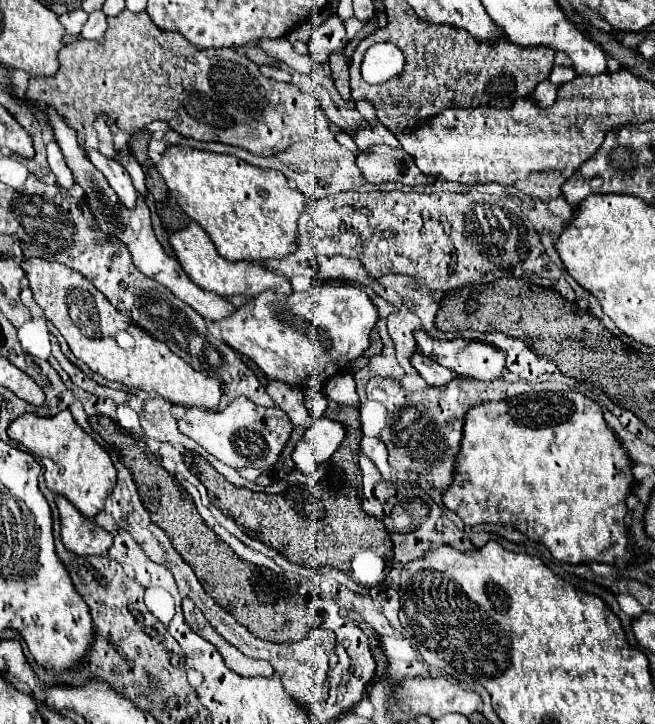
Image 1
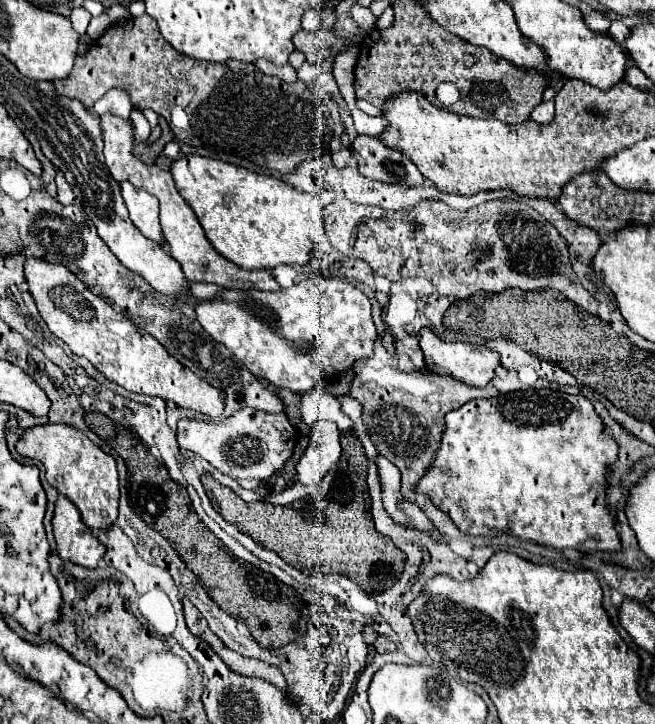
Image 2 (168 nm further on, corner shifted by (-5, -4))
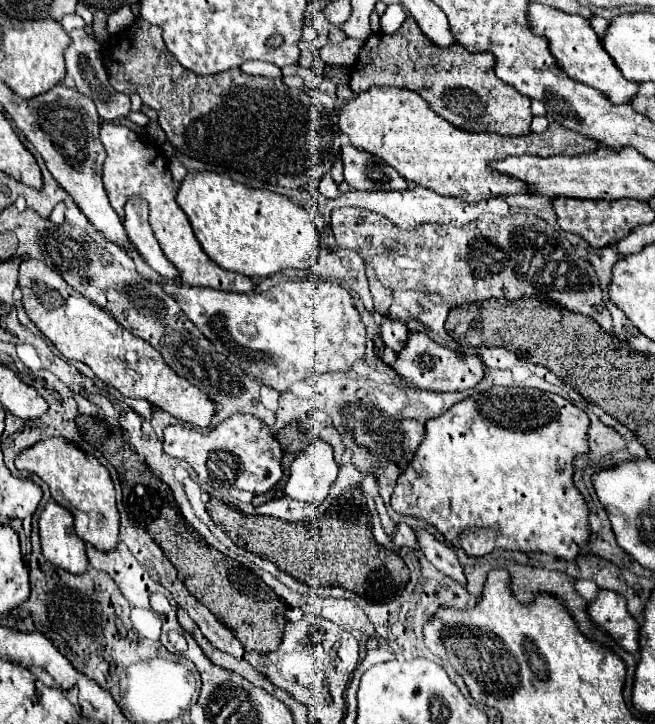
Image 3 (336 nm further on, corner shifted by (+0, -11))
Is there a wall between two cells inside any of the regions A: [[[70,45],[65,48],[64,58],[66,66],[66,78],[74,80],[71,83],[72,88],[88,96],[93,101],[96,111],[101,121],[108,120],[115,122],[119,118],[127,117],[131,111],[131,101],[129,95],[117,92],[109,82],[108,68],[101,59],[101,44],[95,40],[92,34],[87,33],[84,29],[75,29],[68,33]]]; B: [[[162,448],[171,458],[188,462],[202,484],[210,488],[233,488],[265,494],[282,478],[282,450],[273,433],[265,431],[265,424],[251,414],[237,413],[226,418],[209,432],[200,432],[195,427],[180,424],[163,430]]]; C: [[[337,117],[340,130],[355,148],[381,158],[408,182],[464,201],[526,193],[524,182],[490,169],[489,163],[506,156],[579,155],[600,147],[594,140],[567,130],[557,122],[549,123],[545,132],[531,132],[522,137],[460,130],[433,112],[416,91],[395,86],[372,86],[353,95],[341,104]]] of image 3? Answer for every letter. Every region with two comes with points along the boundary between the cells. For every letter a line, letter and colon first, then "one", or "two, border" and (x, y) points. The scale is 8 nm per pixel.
A: one
B: one
C: one

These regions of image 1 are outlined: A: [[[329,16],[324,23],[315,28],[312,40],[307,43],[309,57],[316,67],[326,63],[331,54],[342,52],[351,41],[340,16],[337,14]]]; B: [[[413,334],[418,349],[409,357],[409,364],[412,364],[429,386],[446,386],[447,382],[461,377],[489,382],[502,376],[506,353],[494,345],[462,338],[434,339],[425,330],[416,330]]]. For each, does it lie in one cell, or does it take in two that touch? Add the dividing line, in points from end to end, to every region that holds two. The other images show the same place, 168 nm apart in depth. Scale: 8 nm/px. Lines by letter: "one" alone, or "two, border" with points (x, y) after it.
A: one
B: two, border (418, 349), (440, 364), (461, 376)

